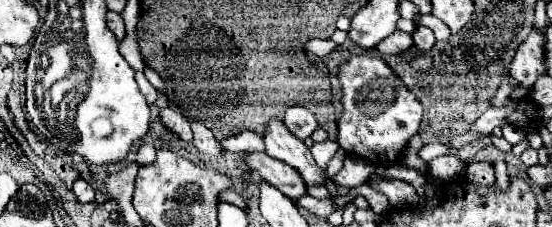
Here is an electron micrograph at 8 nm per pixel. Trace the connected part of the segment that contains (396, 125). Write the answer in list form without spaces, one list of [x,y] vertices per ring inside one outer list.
[[[351,55],[337,73],[341,81],[343,113],[339,125],[339,145],[345,153],[353,153],[371,161],[373,165],[397,161],[407,147],[409,137],[417,135],[423,115],[423,105],[395,75],[395,71],[379,57]]]

